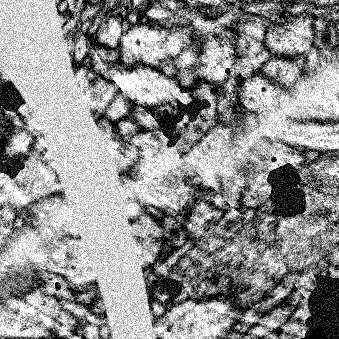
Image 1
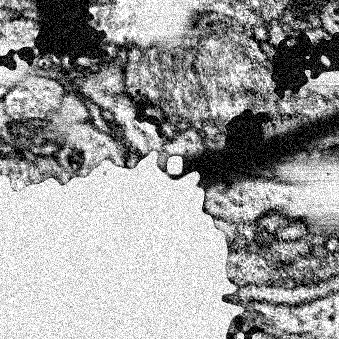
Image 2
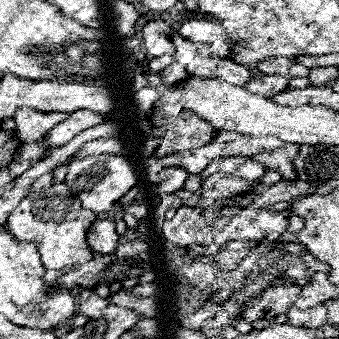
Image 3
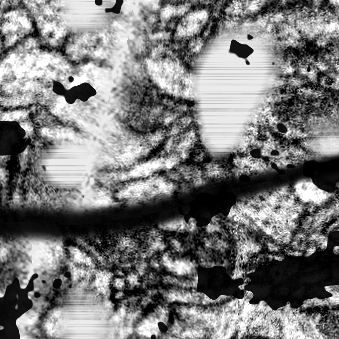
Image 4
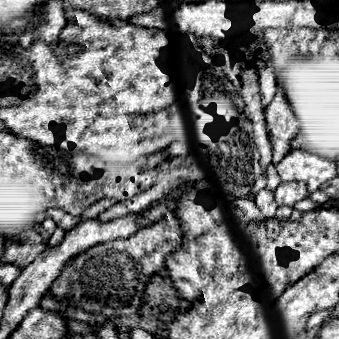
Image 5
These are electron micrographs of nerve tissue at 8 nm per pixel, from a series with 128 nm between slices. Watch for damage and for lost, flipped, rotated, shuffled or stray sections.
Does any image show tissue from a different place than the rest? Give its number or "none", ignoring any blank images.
5

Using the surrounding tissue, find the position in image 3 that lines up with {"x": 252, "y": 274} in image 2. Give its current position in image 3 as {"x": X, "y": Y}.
{"x": 229, "y": 43}

